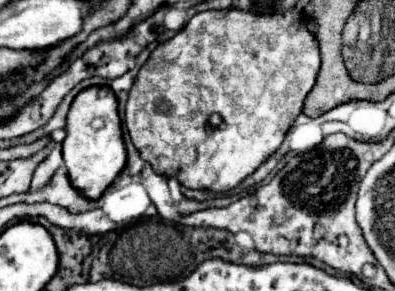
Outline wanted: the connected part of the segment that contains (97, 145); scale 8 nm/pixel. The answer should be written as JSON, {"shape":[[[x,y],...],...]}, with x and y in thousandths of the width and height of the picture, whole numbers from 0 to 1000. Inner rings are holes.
{"shape":[[[228,296],[208,309],[172,385],[165,433],[167,474],[157,488],[162,564],[172,605],[192,646],[228,687],[253,680],[253,667],[289,625],[319,564],[319,502],[309,467],[309,426],[299,399],[299,344],[273,296]]]}

